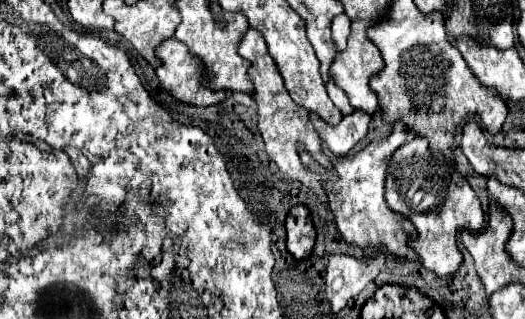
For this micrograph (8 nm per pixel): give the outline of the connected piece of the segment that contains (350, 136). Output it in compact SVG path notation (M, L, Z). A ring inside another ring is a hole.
M311 113L311 121L321 141L327 143L329 149L339 157L347 155L361 139L365 139L369 127L369 115L347 115L341 119L341 125L335 127L317 117L317 113Z

